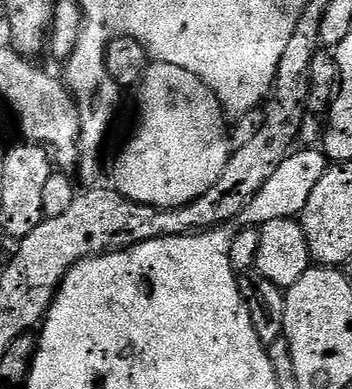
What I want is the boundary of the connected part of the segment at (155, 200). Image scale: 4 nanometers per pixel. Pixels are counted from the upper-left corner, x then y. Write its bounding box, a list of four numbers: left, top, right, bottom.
[114,63,234,208]

